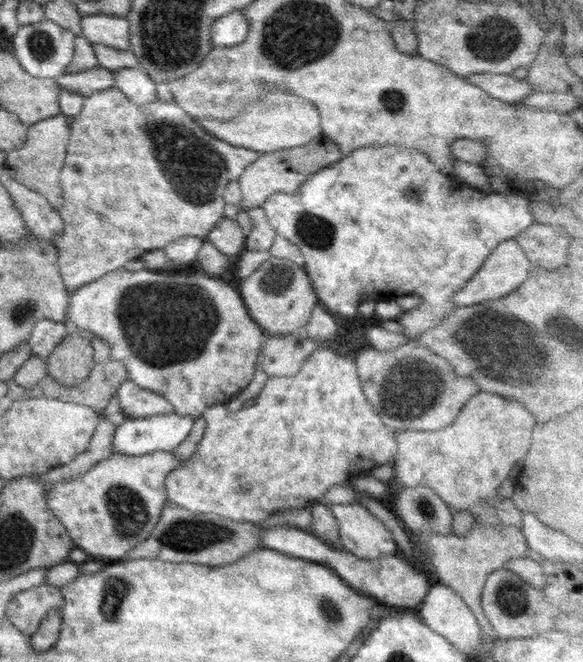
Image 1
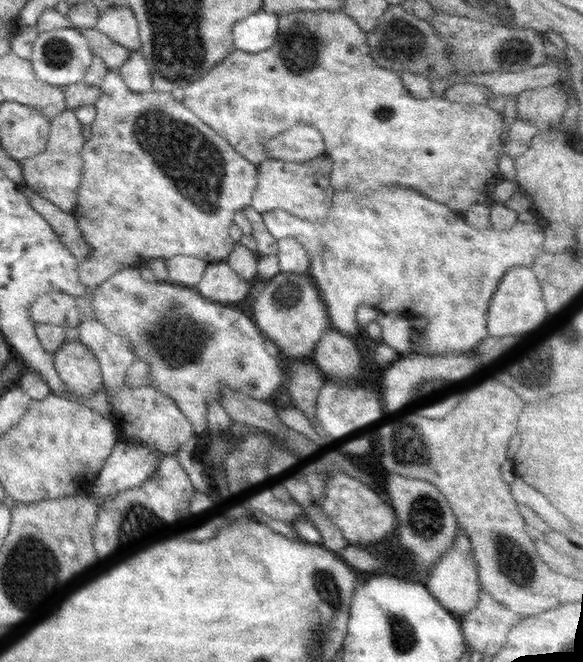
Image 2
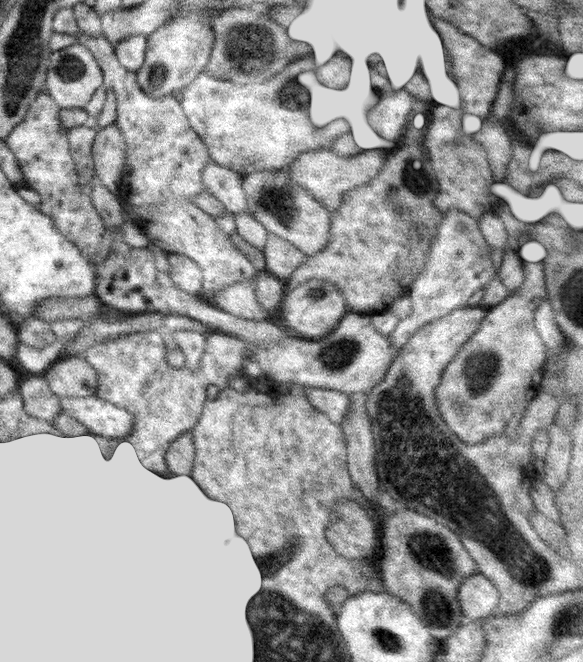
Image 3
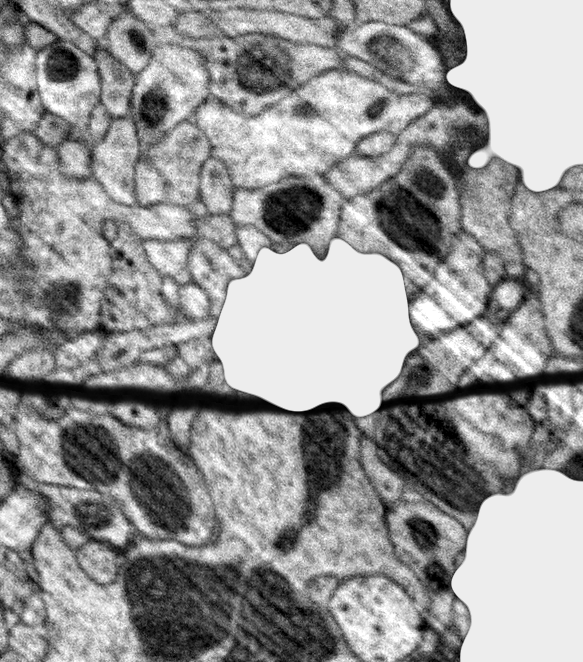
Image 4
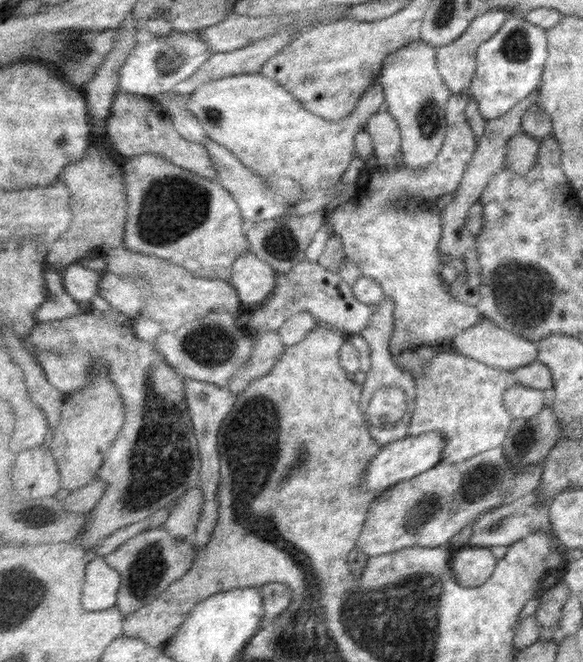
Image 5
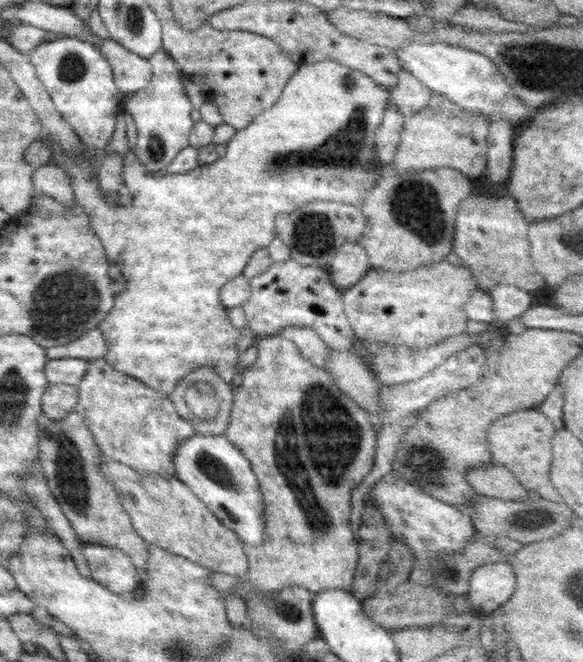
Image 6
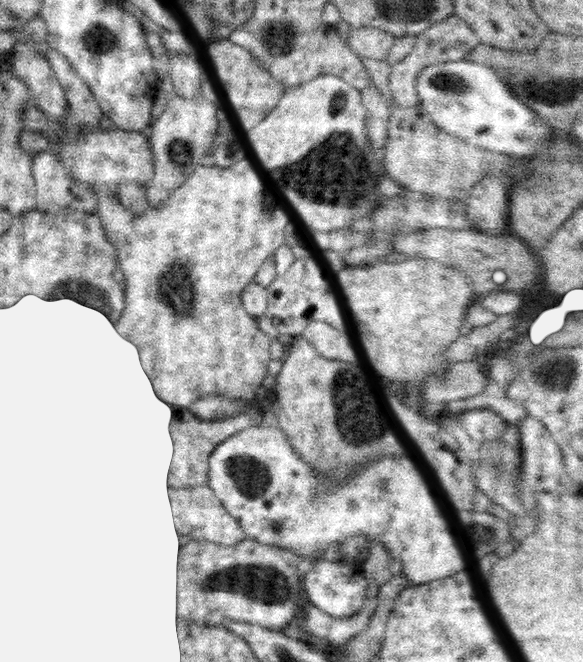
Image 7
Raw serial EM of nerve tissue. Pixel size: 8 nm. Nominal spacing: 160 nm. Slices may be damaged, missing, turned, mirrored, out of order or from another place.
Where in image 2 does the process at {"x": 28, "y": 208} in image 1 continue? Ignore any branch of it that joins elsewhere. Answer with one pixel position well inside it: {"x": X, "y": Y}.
{"x": 69, "y": 233}

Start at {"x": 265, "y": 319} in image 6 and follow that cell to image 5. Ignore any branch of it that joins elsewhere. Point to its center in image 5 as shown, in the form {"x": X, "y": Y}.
{"x": 327, "y": 298}

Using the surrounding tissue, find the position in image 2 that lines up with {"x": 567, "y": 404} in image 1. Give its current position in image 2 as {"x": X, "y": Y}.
{"x": 550, "y": 384}

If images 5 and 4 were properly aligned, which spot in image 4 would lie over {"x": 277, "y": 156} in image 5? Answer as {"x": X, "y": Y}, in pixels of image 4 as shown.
{"x": 304, "y": 165}

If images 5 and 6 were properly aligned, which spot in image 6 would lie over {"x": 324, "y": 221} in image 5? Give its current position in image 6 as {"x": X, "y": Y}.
{"x": 258, "y": 217}

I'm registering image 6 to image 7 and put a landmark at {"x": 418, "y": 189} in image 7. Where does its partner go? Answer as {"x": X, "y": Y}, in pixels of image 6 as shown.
{"x": 445, "y": 182}

